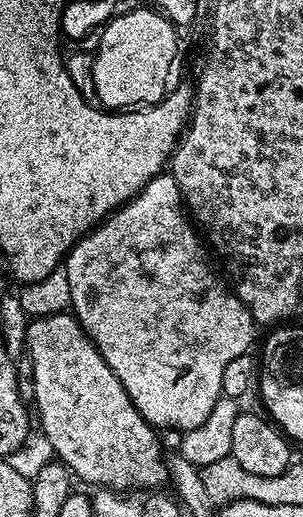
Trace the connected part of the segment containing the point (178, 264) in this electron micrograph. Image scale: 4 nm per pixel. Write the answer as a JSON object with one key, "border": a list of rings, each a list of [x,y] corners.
{"border":[[[162,171],[150,179],[120,209],[110,213],[97,228],[79,238],[63,262],[63,268],[70,284],[70,303],[73,316],[85,328],[85,334],[95,343],[95,347],[103,355],[107,367],[111,367],[111,371],[115,371],[119,383],[123,383],[131,403],[143,415],[143,419],[161,431],[163,429],[184,431],[207,423],[207,417],[211,415],[215,403],[223,395],[221,391],[223,370],[227,368],[227,363],[231,363],[231,359],[239,359],[239,355],[250,352],[254,348],[252,346],[253,329],[255,330],[254,319],[232,288],[224,280],[221,282],[217,278],[216,271],[209,266],[208,256],[210,257],[210,254],[207,252],[198,230],[194,228],[187,216],[187,210],[181,200],[179,183],[173,178],[172,172]]]}

